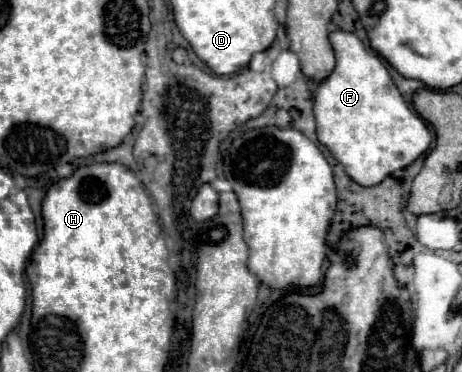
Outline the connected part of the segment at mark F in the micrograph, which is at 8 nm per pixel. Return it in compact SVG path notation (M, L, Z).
M334 30L330 42L336 54L336 68L316 88L314 116L318 140L354 182L376 186L386 176L420 158L430 148L432 138L423 119L404 102L380 56L368 52L352 32Z

